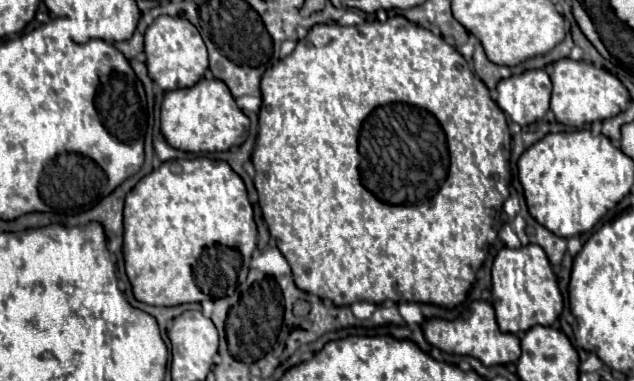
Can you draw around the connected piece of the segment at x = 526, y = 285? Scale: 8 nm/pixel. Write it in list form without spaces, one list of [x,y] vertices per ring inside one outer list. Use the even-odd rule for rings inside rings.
[[[536,244],[522,248],[502,248],[492,266],[492,306],[496,310],[496,320],[502,332],[526,332],[528,328],[542,324],[552,326],[552,322],[562,312],[562,294],[552,272],[550,260],[544,250]]]

